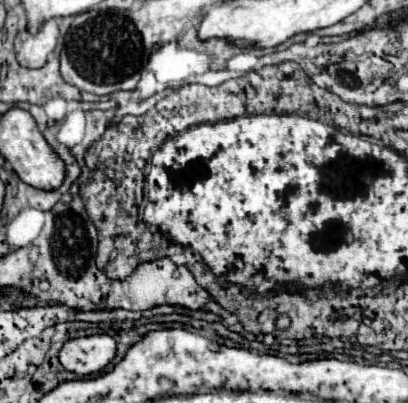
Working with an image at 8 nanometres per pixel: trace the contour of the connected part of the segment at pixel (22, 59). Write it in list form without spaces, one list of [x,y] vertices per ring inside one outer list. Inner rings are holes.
[[[50,19],[44,23],[44,27],[32,35],[28,31],[20,31],[16,35],[16,59],[22,67],[28,69],[40,69],[48,55],[54,51],[58,41],[58,23],[56,19]]]

